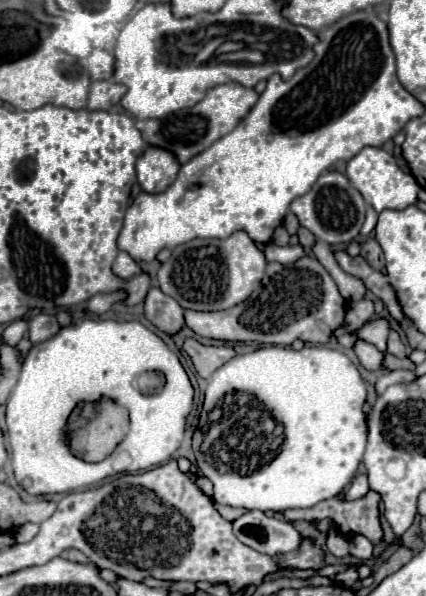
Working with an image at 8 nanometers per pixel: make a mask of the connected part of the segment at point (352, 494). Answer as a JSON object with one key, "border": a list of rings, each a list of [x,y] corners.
{"border":[[[358,474],[352,482],[350,482],[350,486],[346,488],[346,498],[348,500],[356,500],[356,498],[362,498],[366,492],[370,490],[370,486],[368,486],[368,480],[366,480],[366,474]]]}

